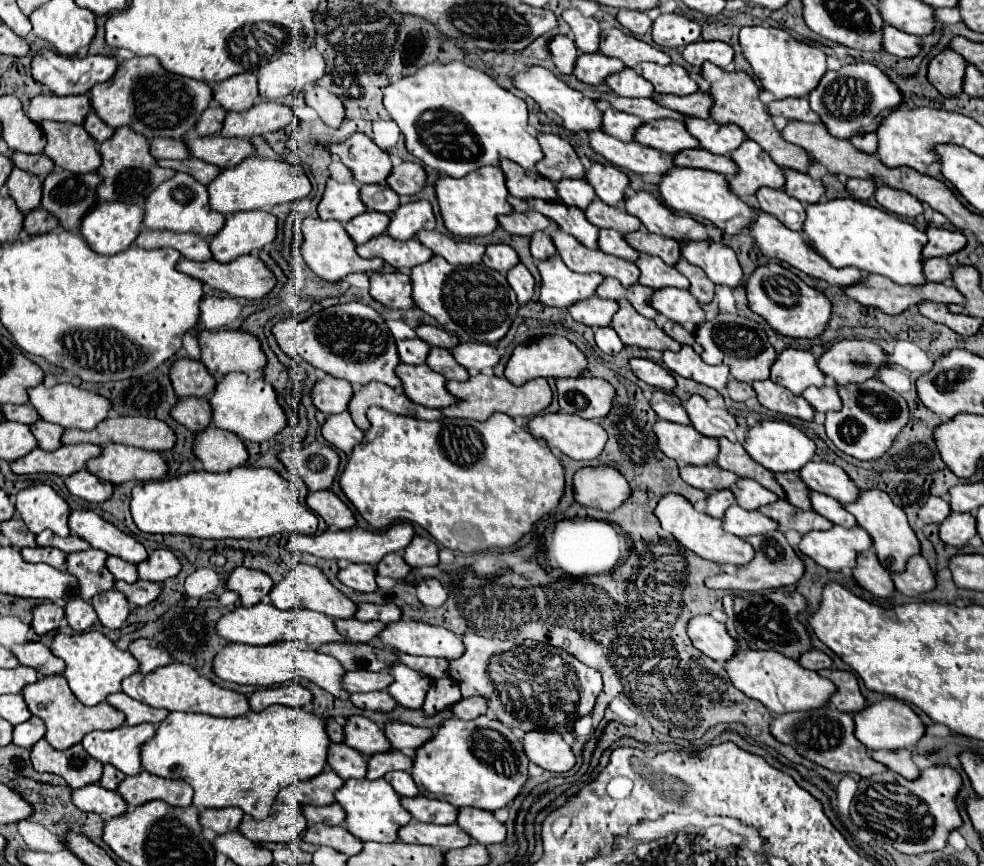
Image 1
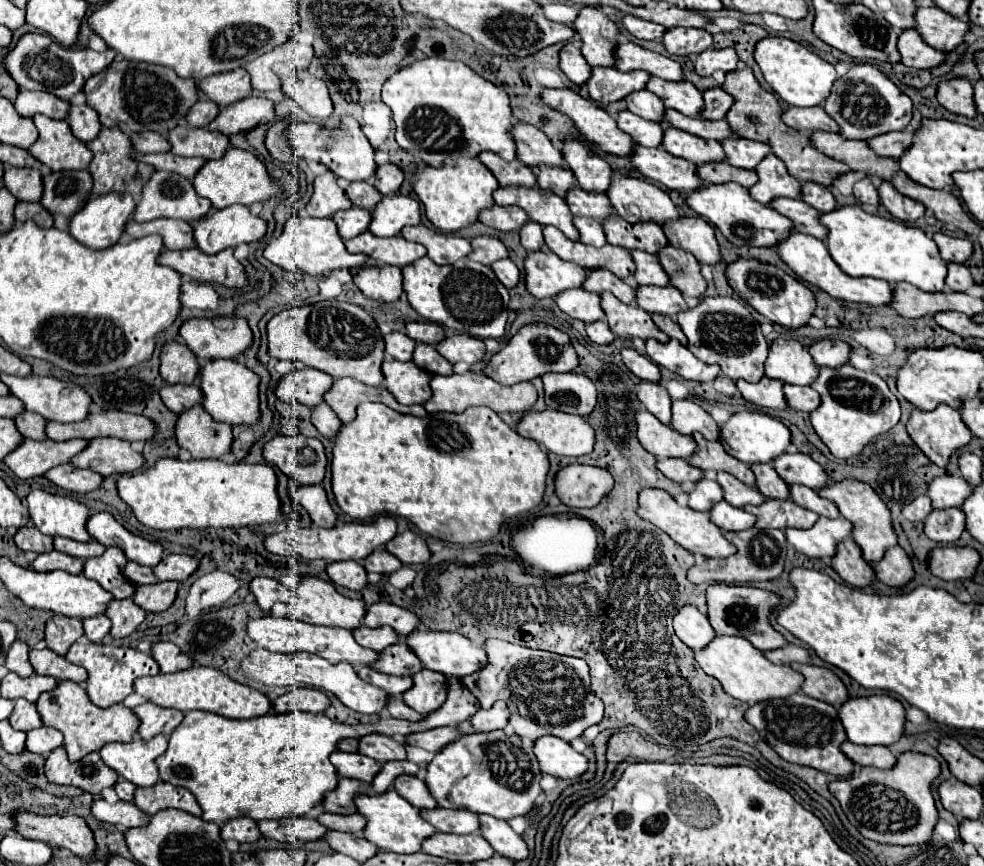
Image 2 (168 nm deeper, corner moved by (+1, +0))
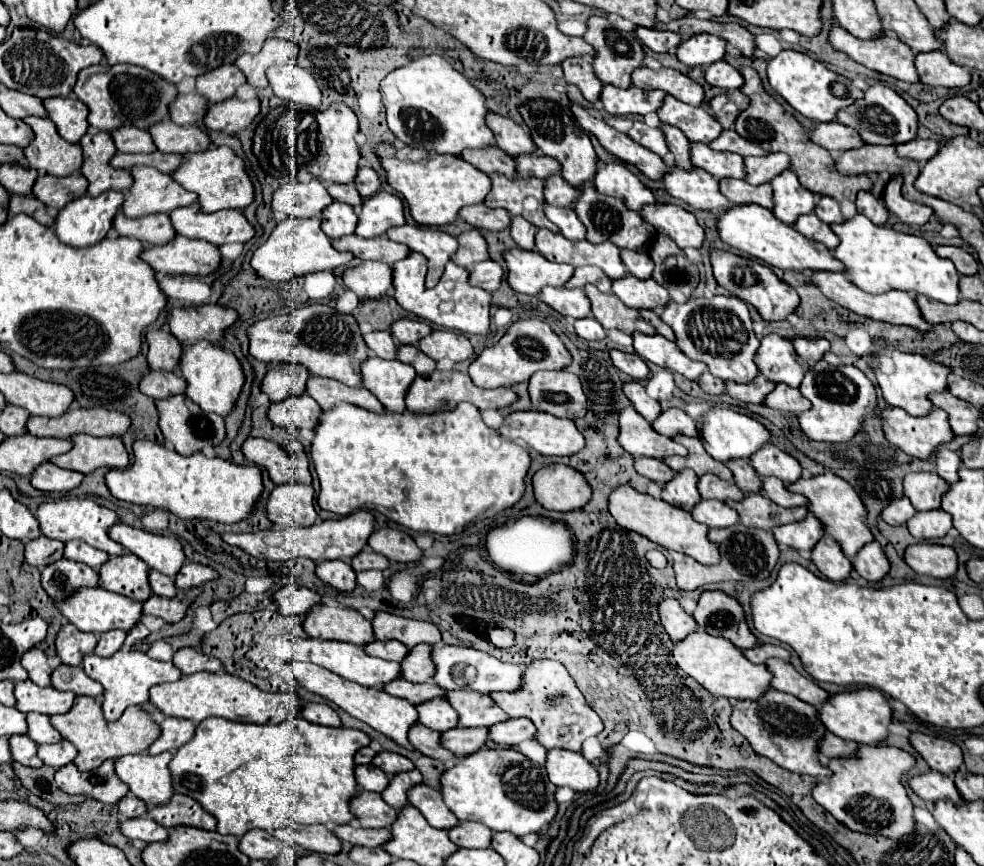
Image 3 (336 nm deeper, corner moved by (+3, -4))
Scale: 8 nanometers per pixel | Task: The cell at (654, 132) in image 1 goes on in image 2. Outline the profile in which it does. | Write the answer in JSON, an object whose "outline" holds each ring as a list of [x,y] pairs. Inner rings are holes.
{"outline":[[[671,126],[663,130],[661,148],[693,164],[723,160],[723,148],[719,146],[717,140],[705,140],[695,134],[687,134],[679,128],[671,128]]]}

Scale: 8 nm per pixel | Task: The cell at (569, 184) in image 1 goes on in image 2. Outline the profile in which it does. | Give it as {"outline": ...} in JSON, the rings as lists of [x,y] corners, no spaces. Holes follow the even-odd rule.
{"outline":[[[539,166],[537,170],[537,180],[539,180],[539,188],[543,190],[551,190],[553,194],[559,196],[567,196],[571,188],[577,186],[575,176],[571,174],[571,170],[567,168],[553,168],[553,166]]]}

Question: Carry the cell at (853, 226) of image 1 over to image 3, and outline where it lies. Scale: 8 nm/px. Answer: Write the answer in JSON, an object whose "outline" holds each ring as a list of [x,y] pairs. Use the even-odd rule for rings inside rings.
{"outline":[[[857,214],[853,220],[833,224],[833,232],[841,244],[833,250],[833,256],[845,262],[847,276],[855,286],[869,294],[885,294],[889,290],[905,290],[929,296],[943,304],[959,302],[959,278],[951,260],[939,258],[927,240],[913,234],[903,234],[887,226],[877,226],[869,218]]]}

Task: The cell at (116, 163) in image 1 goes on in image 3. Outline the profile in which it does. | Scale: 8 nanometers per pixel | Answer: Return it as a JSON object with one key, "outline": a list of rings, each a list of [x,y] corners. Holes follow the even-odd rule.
{"outline":[[[99,132],[95,136],[85,134],[79,146],[83,148],[81,174],[89,180],[89,196],[99,196],[105,190],[127,190],[133,184],[129,170],[109,166],[109,158],[117,152],[109,132]]]}

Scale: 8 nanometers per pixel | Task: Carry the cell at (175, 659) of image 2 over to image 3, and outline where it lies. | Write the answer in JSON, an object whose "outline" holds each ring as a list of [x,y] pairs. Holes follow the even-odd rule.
{"outline":[[[181,648],[173,656],[173,664],[183,674],[195,674],[195,672],[221,672],[223,664],[207,654],[201,654],[197,648]]]}

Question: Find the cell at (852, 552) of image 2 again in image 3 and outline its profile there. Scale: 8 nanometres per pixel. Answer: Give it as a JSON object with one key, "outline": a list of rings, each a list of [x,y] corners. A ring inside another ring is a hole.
{"outline":[[[823,536],[811,550],[811,562],[819,568],[819,572],[835,582],[843,582],[849,578],[849,572],[853,570],[851,562],[841,554],[841,548],[833,538]]]}

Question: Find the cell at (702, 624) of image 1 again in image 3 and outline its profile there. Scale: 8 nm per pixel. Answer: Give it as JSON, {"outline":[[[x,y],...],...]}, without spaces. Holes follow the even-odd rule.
{"outline":[[[661,598],[657,602],[657,608],[659,620],[673,642],[679,642],[681,638],[685,638],[685,634],[691,634],[697,628],[693,618],[679,606],[675,598]]]}

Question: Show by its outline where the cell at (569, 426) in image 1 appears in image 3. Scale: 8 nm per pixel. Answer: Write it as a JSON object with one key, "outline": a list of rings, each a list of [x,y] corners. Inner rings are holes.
{"outline":[[[525,410],[525,412],[507,414],[499,432],[513,442],[523,440],[529,448],[537,450],[543,456],[573,456],[585,446],[585,438],[577,430],[573,420],[561,420],[561,418],[555,418],[555,416],[539,412],[539,410]]]}

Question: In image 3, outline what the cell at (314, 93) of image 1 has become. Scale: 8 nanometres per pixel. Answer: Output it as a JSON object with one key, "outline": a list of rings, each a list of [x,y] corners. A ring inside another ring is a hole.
{"outline":[[[287,62],[281,66],[271,66],[267,70],[269,84],[275,96],[297,102],[305,110],[317,110],[321,104],[321,90],[315,78],[299,68],[295,62]]]}

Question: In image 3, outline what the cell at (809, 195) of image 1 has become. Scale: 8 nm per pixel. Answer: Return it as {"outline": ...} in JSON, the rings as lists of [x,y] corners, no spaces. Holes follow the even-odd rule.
{"outline":[[[821,196],[819,198],[819,204],[815,208],[815,214],[825,224],[841,224],[841,222],[845,222],[845,218],[843,218],[843,214],[839,210],[839,204],[833,198],[829,198],[829,196]]]}

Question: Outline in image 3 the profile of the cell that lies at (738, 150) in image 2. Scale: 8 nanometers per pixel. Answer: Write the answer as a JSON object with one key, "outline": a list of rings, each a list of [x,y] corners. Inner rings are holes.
{"outline":[[[767,154],[765,158],[745,158],[747,182],[753,186],[771,182],[775,176],[791,168],[791,160],[785,154]]]}

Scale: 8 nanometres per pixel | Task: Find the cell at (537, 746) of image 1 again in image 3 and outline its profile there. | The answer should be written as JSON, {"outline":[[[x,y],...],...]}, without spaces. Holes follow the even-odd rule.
{"outline":[[[551,750],[547,754],[547,774],[555,786],[569,786],[575,792],[589,792],[599,786],[599,774],[579,752]]]}

